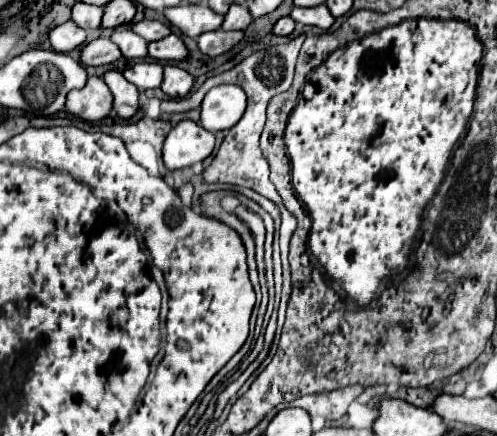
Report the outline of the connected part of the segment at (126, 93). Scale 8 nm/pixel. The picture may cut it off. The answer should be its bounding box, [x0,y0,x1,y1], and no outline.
[104,70,140,120]

